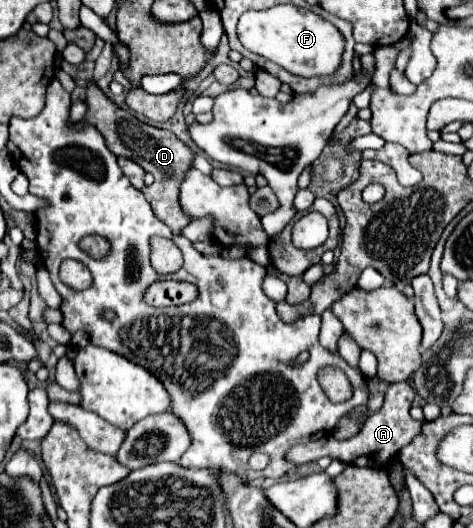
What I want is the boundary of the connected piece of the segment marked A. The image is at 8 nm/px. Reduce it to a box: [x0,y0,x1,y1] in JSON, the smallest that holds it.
[285,381,423,469]

